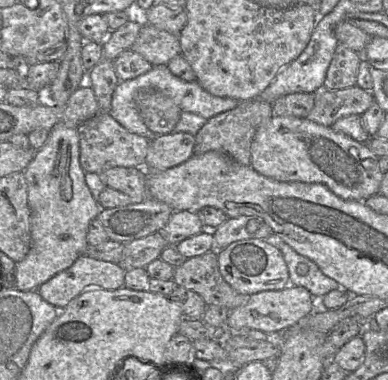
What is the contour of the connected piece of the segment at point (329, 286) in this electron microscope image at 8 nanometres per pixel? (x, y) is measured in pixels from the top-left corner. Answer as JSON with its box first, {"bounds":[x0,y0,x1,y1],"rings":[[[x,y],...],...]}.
{"bounds":[269,234,340,301],"rings":[[[275,234],[269,242],[283,254],[289,272],[289,285],[305,287],[317,301],[330,291],[340,288],[338,282],[325,275],[315,262],[296,252]]]}

